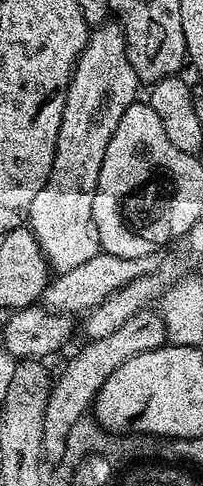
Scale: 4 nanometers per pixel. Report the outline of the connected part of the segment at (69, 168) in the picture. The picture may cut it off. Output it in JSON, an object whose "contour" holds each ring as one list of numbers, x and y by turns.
{"contour":[[105,23,97,25,89,32,88,42,86,47,80,53,76,64,72,66,72,78,68,84,66,91,66,103,62,107,62,123,58,127,58,143,54,151,54,163,50,167,50,175,46,179,46,183,42,187,42,191,38,191,38,196,34,198,34,203,30,203,30,211,26,222,27,228,32,230,33,235,38,239,38,243,44,252,44,258,47,259,49,266,57,274,65,273,66,271,74,271,74,267,78,267,82,263,87,263,89,259,94,259,96,253,101,252,100,240,98,239,98,227,94,227,94,191,98,183,98,175,102,171,102,159,106,159,106,147,110,143,110,135,114,135,115,128,118,127,118,119,122,119,122,115,126,112,126,107,130,107,132,102,137,100,138,82,136,80,136,72,134,67,130,67,130,59,128,58,128,44,124,38,124,31,116,23]]}

